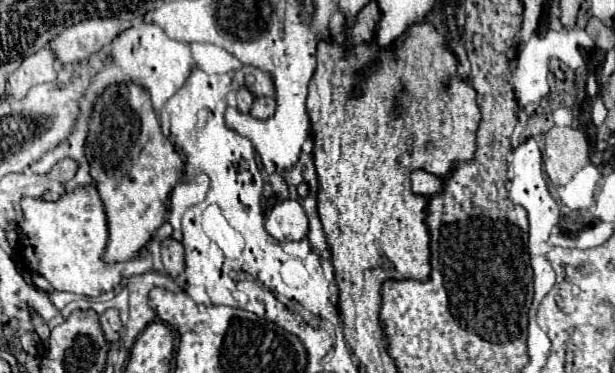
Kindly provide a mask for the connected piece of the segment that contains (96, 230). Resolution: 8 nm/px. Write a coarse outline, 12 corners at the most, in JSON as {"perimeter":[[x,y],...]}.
{"perimeter":[[97,187],[21,199],[21,249],[55,291],[97,297],[151,269],[105,263]]}

